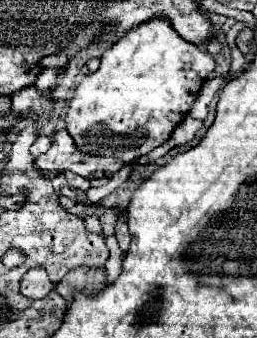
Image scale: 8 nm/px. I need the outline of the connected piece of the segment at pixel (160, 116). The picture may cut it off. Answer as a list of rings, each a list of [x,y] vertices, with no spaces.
[[[155,16],[131,28],[123,40],[113,44],[101,56],[101,66],[77,86],[67,112],[67,132],[73,136],[81,152],[93,156],[113,156],[129,164],[171,138],[171,132],[183,122],[191,104],[197,100],[203,82],[213,70],[215,60],[211,54],[191,42],[185,42],[167,18]]]

